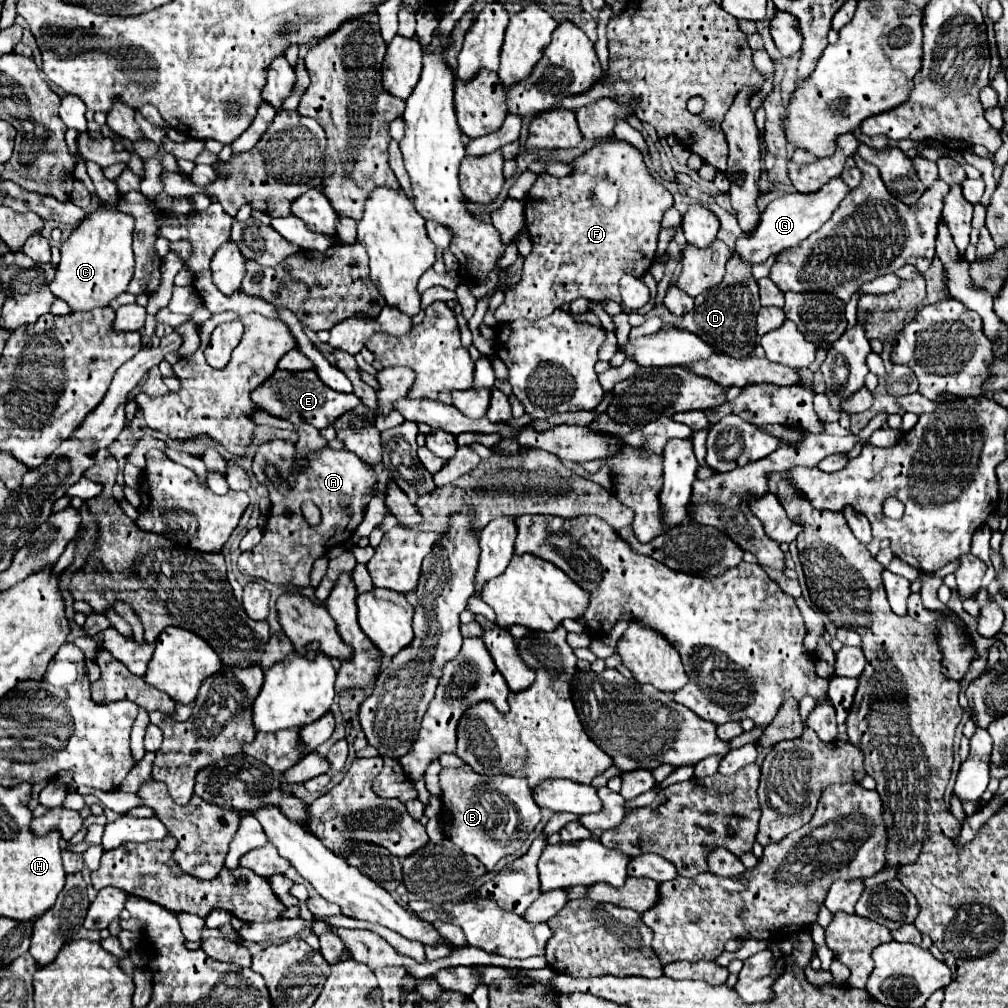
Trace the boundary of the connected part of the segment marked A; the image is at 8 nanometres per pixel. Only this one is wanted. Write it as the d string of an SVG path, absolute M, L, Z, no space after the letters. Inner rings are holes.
M271 441L257 449L257 455L253 459L255 477L267 481L265 467L273 465L279 477L285 479L293 489L287 497L275 493L273 489L271 511L263 527L263 539L251 551L241 553L237 567L247 577L265 579L273 585L289 585L301 589L309 585L309 573L315 559L323 557L335 545L345 545L351 539L353 531L361 525L363 515L367 511L367 503L377 485L377 473L373 471L371 465L365 465L355 453L345 449L335 451L323 447L317 453L311 453L309 469L299 473L289 471L293 459L295 459L295 445L287 441ZM305 499L311 499L321 509L321 523L317 527L309 527L301 515L301 503ZM281 521L285 521L289 531L281 531Z

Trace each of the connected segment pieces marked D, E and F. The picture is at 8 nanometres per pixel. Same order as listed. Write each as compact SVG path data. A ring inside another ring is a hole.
M731 257L723 281L717 287L707 289L699 297L695 297L695 307L683 317L683 327L697 337L703 337L707 345L721 353L727 353L731 357L751 357L757 345L755 317L759 309L759 287L751 275L751 267L745 265L745 261L741 261L739 257Z
M277 369L259 389L253 391L253 401L259 409L275 417L287 419L291 423L311 423L317 429L325 429L327 425L335 423L337 417L341 417L343 413L361 403L361 399L357 399L353 393L337 393L327 385L323 385L323 381L317 377L315 371L291 373L281 369Z
M603 139L575 159L573 165L573 175L563 179L541 173L525 199L525 229L531 235L533 249L523 261L519 283L505 289L505 301L495 309L497 323L509 323L521 317L541 319L579 297L595 303L609 299L621 303L619 279L623 275L643 277L655 261L661 219L673 207L673 195L647 173L641 153L627 141Z

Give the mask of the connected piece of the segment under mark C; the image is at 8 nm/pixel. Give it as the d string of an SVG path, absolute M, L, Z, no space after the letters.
M97 207L61 245L61 263L57 265L55 279L49 283L51 293L57 299L63 299L71 311L91 311L95 307L107 307L117 295L127 291L127 285L133 277L133 217L121 211L109 211L105 207Z

